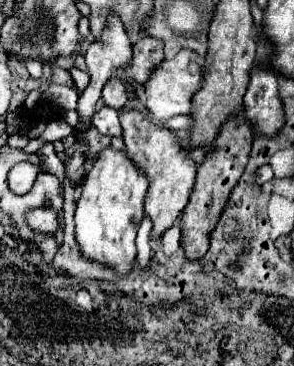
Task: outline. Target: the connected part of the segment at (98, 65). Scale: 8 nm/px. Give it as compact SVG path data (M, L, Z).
M112 16L108 18L108 26L102 32L100 42L92 42L86 52L86 64L90 70L90 84L78 98L78 114L86 120L92 118L96 110L96 100L106 84L106 80L114 74L114 70L122 70L128 66L132 58L132 42L128 40L122 22Z

